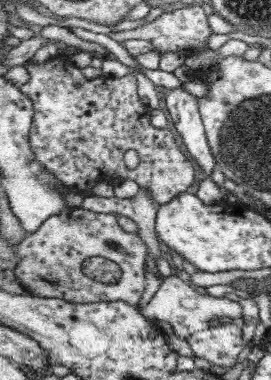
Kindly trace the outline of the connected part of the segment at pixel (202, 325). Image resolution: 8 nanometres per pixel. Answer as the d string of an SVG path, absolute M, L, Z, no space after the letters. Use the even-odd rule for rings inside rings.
M177 276L164 278L164 283L148 303L148 306L141 309L138 306L134 307L141 314L147 318L154 317L170 324L174 327L175 334L185 340L196 331L204 330L206 327L216 327L222 318L230 319L230 322L237 328L245 327L243 309L236 301L231 301L226 297L216 298L207 294L201 295L194 287L180 280Z

